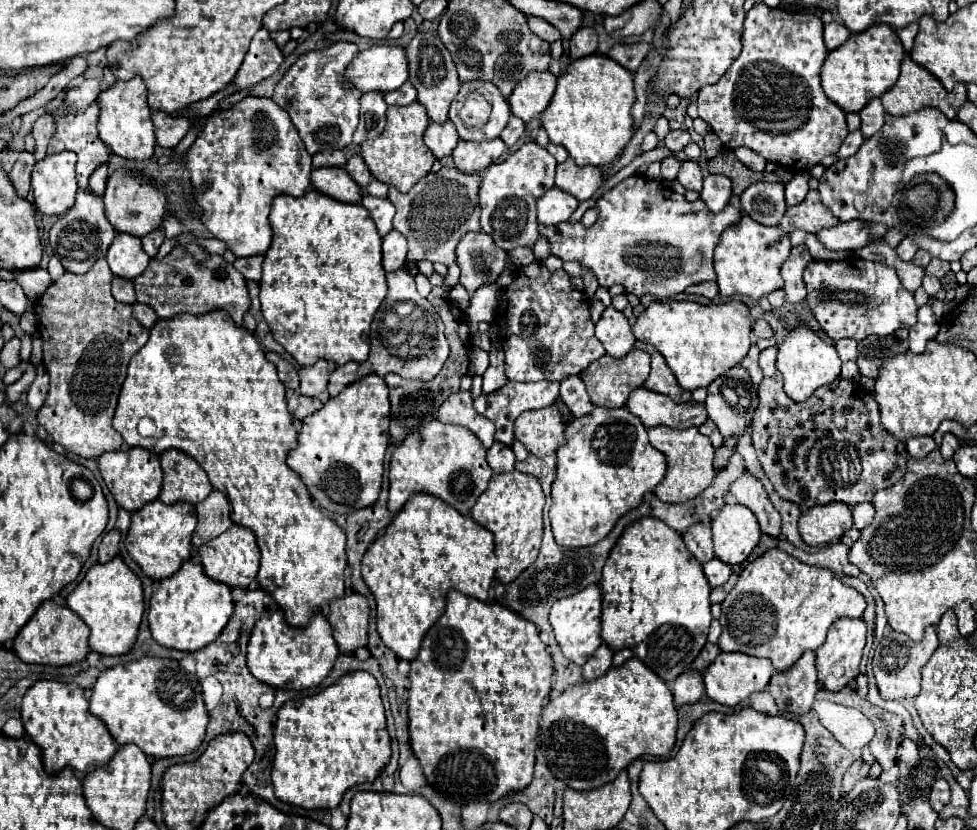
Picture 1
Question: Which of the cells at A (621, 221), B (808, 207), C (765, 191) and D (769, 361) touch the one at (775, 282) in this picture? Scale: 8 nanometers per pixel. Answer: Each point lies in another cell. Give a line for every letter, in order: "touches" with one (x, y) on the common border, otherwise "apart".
A: touches (718, 242)
B: touches (782, 230)
C: touches (757, 221)
D: apart

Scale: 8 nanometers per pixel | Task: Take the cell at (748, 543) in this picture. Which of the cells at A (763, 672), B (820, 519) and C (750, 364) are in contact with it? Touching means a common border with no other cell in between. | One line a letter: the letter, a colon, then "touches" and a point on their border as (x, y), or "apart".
A: apart
B: apart
C: apart

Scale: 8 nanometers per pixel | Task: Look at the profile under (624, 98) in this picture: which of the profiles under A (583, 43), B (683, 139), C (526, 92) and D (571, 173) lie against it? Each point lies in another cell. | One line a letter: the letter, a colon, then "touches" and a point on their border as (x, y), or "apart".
A: touches (584, 56)
B: apart
C: touches (551, 97)
D: touches (582, 165)

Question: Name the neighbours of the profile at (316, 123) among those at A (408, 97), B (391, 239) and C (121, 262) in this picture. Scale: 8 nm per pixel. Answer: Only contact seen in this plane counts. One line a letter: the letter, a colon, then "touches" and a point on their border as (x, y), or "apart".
A: apart
B: apart
C: apart

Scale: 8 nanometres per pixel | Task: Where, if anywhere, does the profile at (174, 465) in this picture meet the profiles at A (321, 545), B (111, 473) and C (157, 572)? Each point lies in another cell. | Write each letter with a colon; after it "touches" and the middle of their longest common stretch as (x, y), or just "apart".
A: touches (194, 459)
B: touches (162, 476)
C: touches (176, 501)

